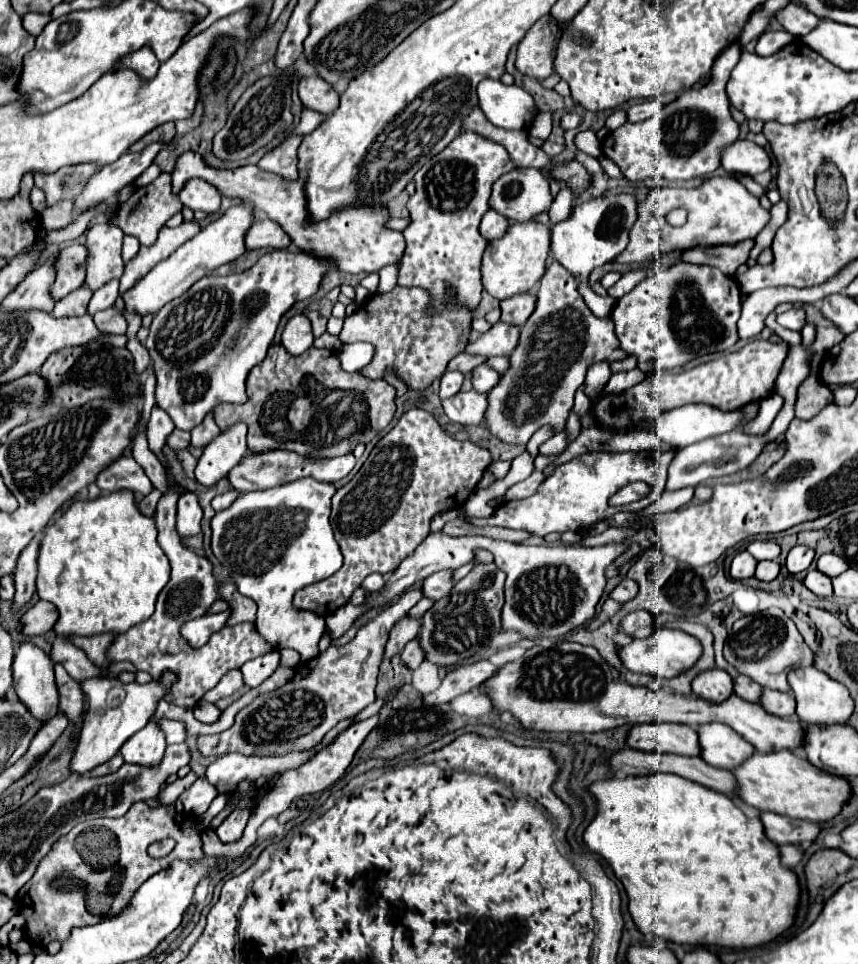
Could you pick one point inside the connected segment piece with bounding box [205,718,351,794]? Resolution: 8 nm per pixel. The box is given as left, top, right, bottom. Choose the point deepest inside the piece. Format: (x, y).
(226, 773)

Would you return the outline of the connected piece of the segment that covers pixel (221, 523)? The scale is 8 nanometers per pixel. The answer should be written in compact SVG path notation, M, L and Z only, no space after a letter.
M295 480L269 490L239 494L239 498L229 508L219 510L211 520L213 554L229 570L235 588L257 604L255 618L257 632L277 650L279 648L297 650L303 662L319 654L319 638L325 630L325 618L313 612L295 610L291 598L299 588L325 580L343 566L343 554L335 542L333 528L329 524L333 492L335 492L333 484L321 484L317 480Z

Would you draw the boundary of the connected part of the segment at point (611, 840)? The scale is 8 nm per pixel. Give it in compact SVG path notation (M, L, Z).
M657 772L657 774L649 774L649 776L627 776L627 778L597 780L587 790L597 802L597 812L595 812L595 818L591 820L591 824L585 828L583 840L585 840L585 844L591 852L603 856L609 862L615 876L623 882L627 898L629 898L629 914L633 916L637 928L643 934L661 936L667 942L677 942L677 944L749 948L749 946L759 946L759 944L765 944L765 942L777 938L783 930L787 930L791 926L795 910L797 910L797 902L799 902L797 876L789 868L781 866L777 844L769 842L769 838L765 836L765 828L763 828L761 820L757 816L747 818L745 812L727 794L709 790L701 784L693 784L693 782L689 782L681 776L673 776L673 774L667 774L667 772Z

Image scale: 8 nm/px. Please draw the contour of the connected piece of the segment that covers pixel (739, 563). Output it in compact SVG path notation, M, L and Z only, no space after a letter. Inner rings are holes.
M745 550L745 552L739 552L733 562L731 562L731 576L735 580L743 580L743 578L751 578L755 574L755 566L757 566L757 560Z

